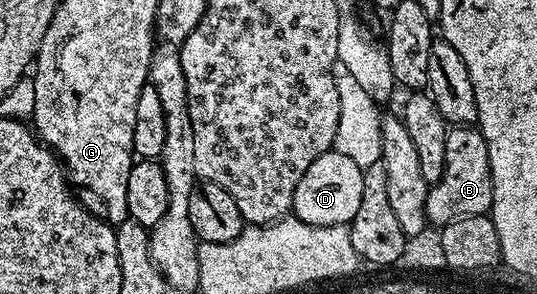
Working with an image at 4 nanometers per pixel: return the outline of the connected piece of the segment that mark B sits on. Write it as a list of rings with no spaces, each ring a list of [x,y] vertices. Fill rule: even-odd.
[[[455,124],[446,130],[446,162],[444,174],[430,185],[426,199],[426,218],[431,225],[445,226],[461,216],[484,216],[492,206],[494,183],[488,162],[486,134],[481,128]]]

